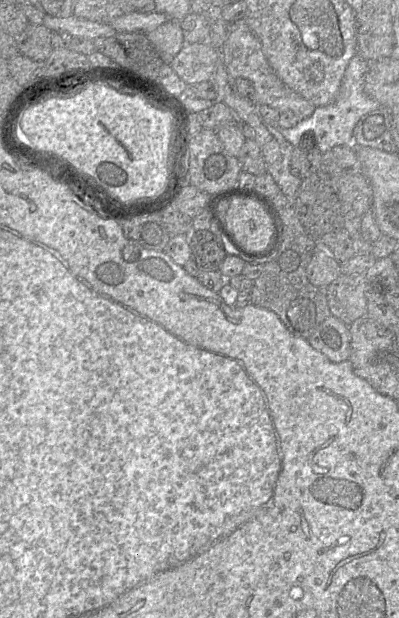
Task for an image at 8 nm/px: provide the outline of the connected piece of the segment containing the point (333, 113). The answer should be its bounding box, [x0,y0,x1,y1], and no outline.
[277,54,381,154]

